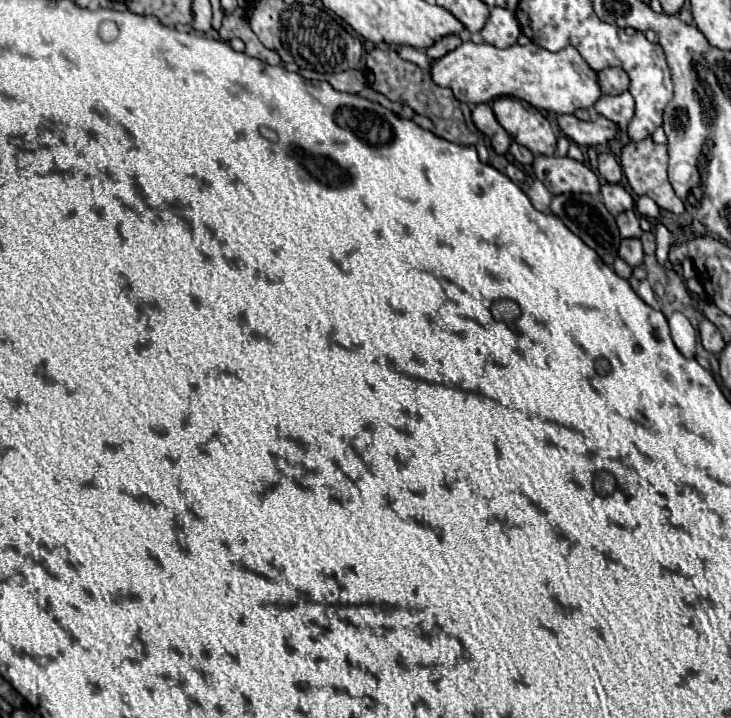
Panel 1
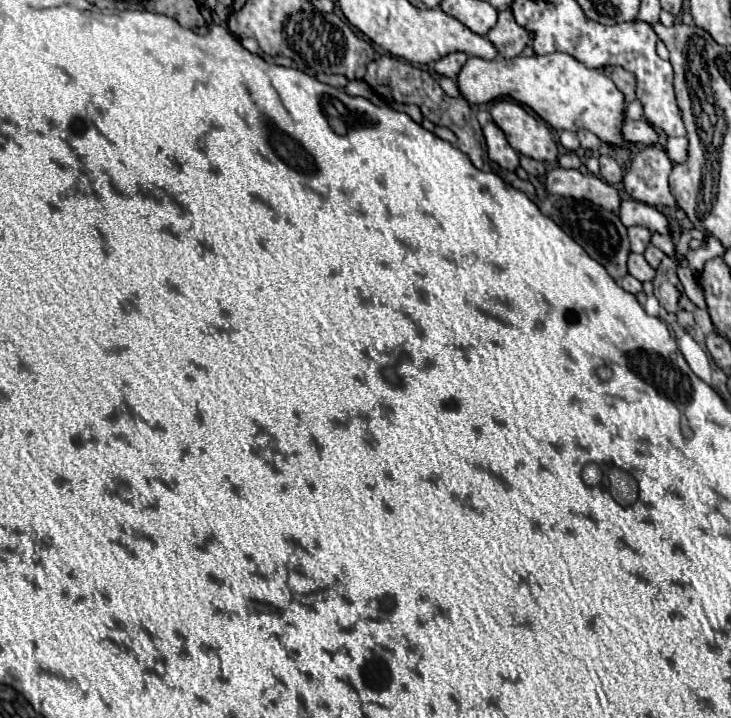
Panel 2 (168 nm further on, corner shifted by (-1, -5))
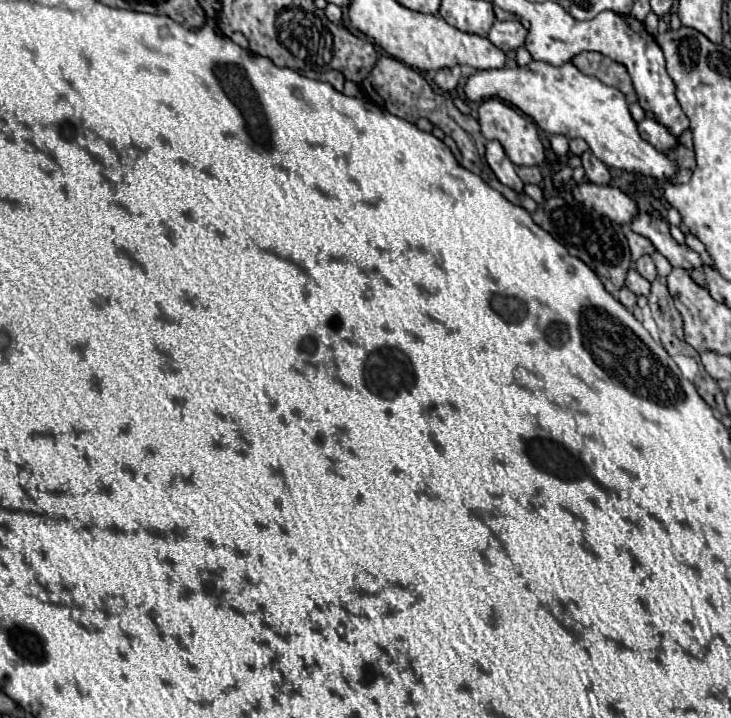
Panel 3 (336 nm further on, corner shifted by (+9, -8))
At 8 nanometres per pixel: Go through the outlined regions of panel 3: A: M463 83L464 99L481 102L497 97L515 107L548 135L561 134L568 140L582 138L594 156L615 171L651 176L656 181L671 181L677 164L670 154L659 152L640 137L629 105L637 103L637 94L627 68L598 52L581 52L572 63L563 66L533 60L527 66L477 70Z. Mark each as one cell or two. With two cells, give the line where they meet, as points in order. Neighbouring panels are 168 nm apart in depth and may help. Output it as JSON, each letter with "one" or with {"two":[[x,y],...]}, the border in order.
{"A":{"two":[[572,63],[583,73],[594,75],[603,83],[615,87],[625,97],[628,105]]}}

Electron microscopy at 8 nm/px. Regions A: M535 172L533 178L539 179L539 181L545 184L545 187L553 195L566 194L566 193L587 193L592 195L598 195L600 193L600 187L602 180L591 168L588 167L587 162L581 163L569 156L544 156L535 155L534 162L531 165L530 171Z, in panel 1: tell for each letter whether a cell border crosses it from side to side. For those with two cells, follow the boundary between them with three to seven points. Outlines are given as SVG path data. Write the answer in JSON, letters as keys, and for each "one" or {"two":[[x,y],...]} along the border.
{"A":"one"}

